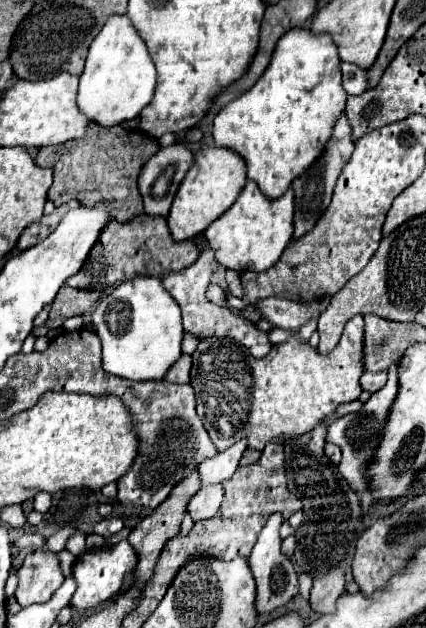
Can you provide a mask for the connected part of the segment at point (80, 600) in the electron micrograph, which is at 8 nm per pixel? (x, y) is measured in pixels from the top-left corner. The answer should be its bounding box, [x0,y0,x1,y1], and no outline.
[71,541,137,609]

